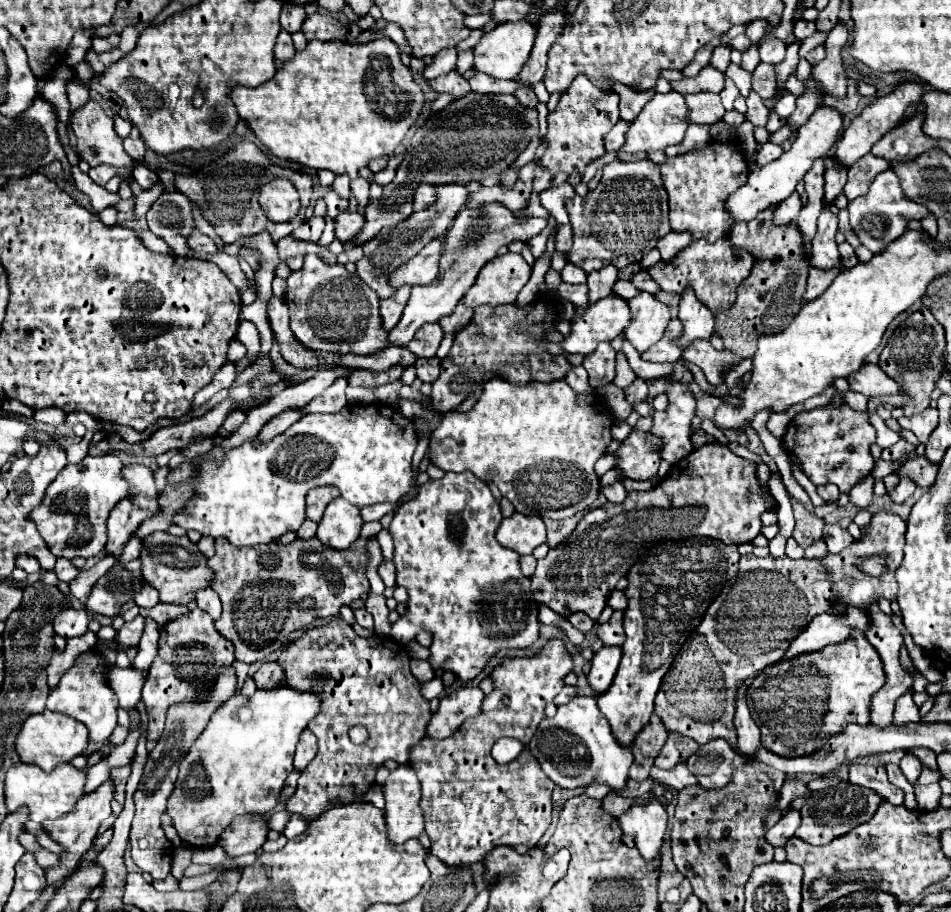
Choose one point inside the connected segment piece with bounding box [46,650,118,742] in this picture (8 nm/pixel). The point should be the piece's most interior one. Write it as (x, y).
(83, 693)

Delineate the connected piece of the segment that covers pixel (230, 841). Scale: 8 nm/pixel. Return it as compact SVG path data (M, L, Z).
M240 816L240 820L234 820L232 828L226 828L220 836L218 846L222 846L228 856L242 856L260 850L266 842L266 834L268 828L262 816L260 820L244 820L244 816Z

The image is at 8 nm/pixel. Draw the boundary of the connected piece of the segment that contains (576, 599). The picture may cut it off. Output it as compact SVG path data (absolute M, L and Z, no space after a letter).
M706 444L694 450L678 464L674 464L668 476L664 476L654 488L646 492L630 492L626 502L622 504L606 502L604 506L584 514L578 526L574 528L574 532L556 548L548 550L546 558L538 560L536 572L532 576L534 600L562 614L562 596L564 596L566 616L574 612L582 612L588 614L592 620L598 620L616 582L622 576L626 576L628 568L640 558L640 550L650 548L658 538L658 534L668 534L668 538L678 538L676 532L684 532L684 536L712 536L714 540L720 540L724 544L744 544L744 542L752 542L760 534L762 528L760 514L766 510L768 510L768 502L766 502L766 494L762 494L756 480L756 464L732 454L728 446Z

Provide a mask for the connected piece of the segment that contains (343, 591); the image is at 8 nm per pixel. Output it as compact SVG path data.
M216 538L216 554L208 560L208 568L214 570L214 580L210 588L222 600L222 616L214 622L216 630L228 638L236 648L236 660L252 664L270 656L276 656L282 650L280 638L286 638L290 632L302 632L312 628L320 618L332 618L344 604L352 604L358 598L364 598L370 590L366 578L366 538L358 538L344 552L336 552L320 544L318 538L300 540L292 544L260 544L260 546L232 546L224 538Z

